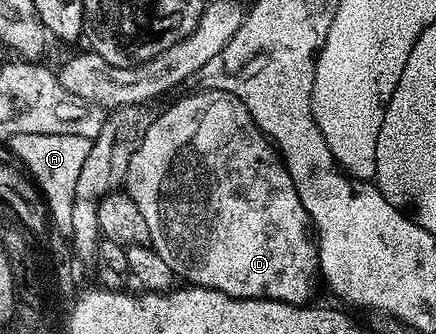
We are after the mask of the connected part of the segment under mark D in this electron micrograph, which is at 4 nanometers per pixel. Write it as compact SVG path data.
M217 89L199 92L174 102L165 113L164 110L157 112L154 123L146 131L142 143L130 159L126 192L134 199L134 203L138 203L138 211L142 211L142 216L146 219L148 241L158 251L158 255L162 255L172 274L179 280L181 277L184 280L181 282L188 285L210 287L231 297L265 297L283 301L286 305L303 305L311 298L308 296L312 293L312 280L318 277L318 250L308 212L302 207L300 192L294 187L286 166L274 156L274 149L268 138L254 123L252 112L238 98Z

